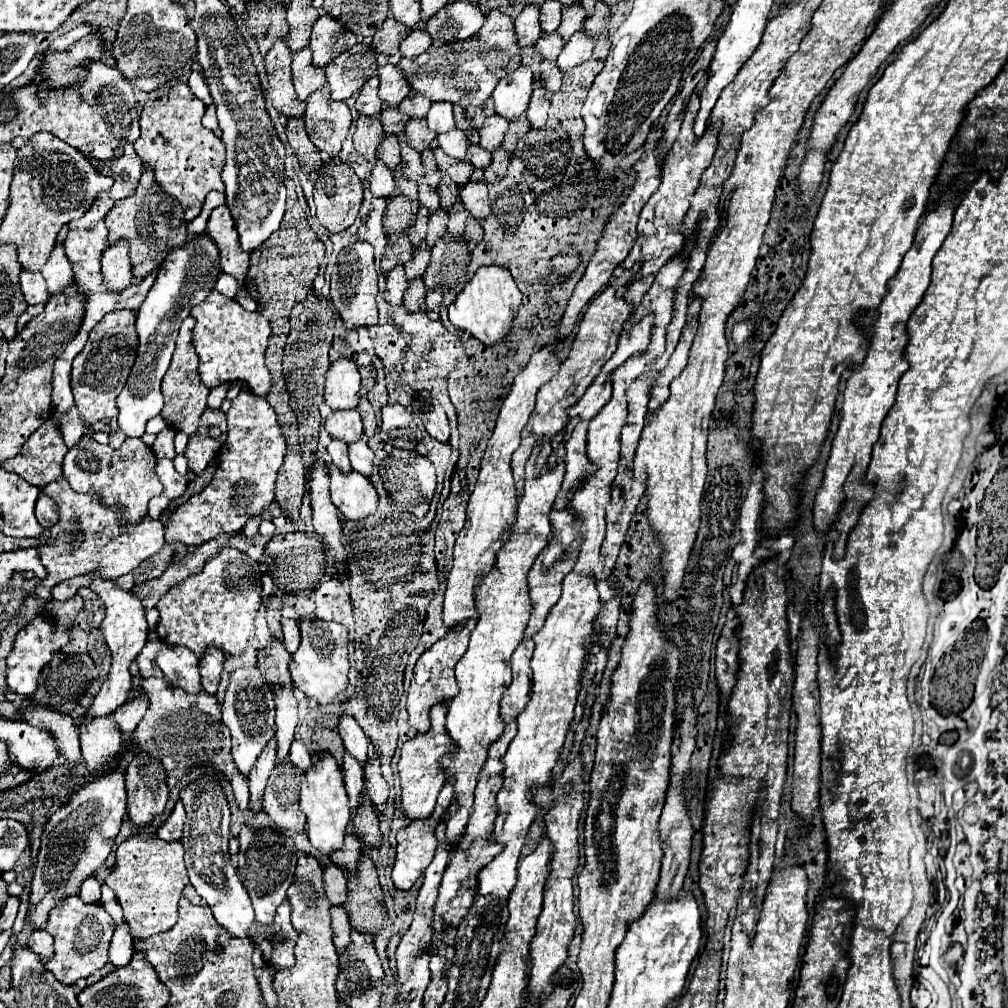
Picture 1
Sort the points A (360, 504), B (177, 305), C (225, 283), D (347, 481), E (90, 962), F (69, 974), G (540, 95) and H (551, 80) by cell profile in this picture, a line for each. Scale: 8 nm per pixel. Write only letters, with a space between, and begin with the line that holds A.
A D
B
C
E F
G
H

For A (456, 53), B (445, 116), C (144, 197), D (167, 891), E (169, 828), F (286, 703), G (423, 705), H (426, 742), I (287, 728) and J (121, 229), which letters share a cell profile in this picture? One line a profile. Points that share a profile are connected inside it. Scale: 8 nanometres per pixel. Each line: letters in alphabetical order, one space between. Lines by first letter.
A
B
C J
D
E
F I
G
H

